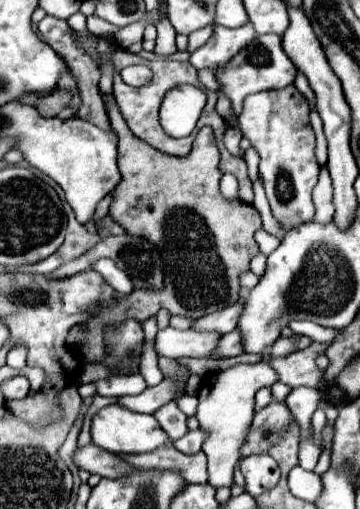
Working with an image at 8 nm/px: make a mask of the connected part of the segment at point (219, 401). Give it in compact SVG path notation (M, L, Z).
M257 362L257 364L235 364L227 370L209 374L201 390L197 394L199 408L197 408L197 420L203 432L207 432L207 440L203 442L203 452L209 460L209 484L219 486L231 486L233 484L233 468L239 460L239 450L245 444L245 436L251 428L251 420L255 414L255 394L263 386L271 386L277 382L277 372L269 362Z

